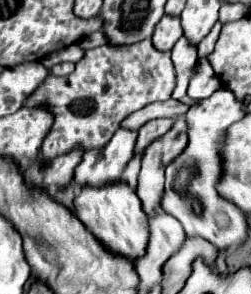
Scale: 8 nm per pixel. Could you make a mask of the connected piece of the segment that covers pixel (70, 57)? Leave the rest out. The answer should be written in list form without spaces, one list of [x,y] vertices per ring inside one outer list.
[[[74,43],[69,47],[65,47],[63,49],[60,49],[59,51],[50,53],[41,60],[41,63],[45,63],[45,67],[47,67],[47,69],[51,69],[51,65],[55,65],[55,63],[77,63],[81,59],[81,57],[83,57],[84,53],[85,51],[79,46],[79,44]]]

